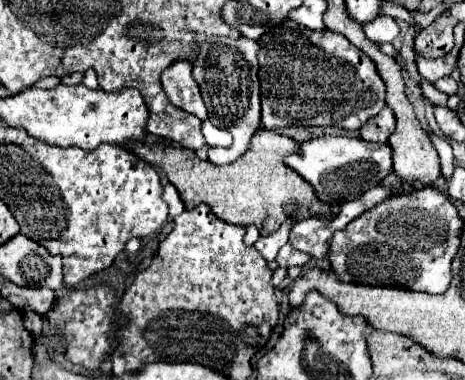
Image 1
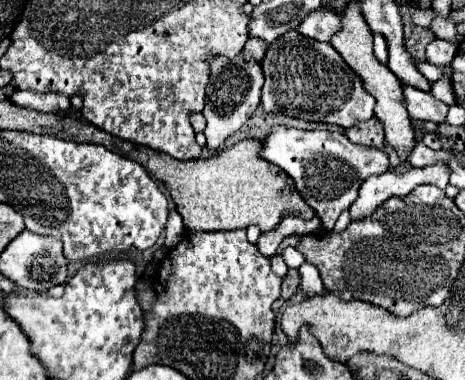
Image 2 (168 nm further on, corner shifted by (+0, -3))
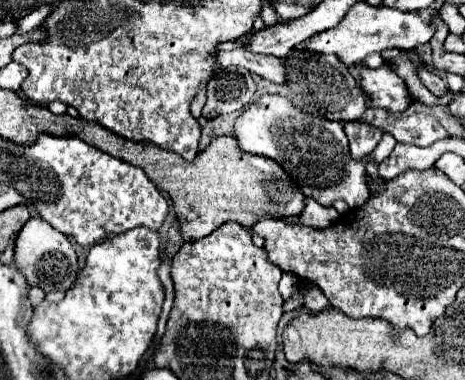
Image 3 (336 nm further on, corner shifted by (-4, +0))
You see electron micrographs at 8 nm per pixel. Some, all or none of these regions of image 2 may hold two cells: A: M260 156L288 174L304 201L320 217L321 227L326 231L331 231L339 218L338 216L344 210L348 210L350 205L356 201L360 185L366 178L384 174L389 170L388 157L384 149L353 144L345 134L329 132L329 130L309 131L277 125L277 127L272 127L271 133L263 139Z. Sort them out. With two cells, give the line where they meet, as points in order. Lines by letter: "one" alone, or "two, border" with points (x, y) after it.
A: one

